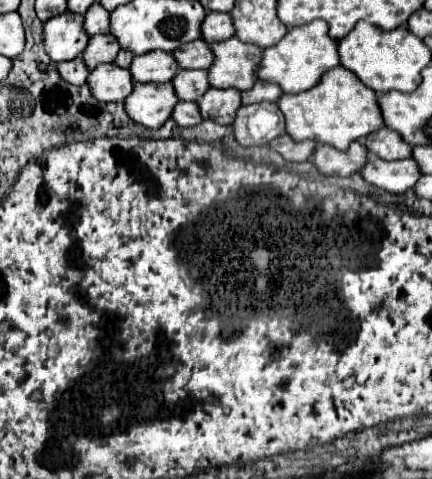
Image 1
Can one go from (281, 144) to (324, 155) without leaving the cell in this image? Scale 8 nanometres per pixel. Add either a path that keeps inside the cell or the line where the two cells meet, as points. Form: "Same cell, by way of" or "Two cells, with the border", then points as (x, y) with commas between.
Two cells, with the border (311, 158), (312, 153), (316, 150), (317, 146)

